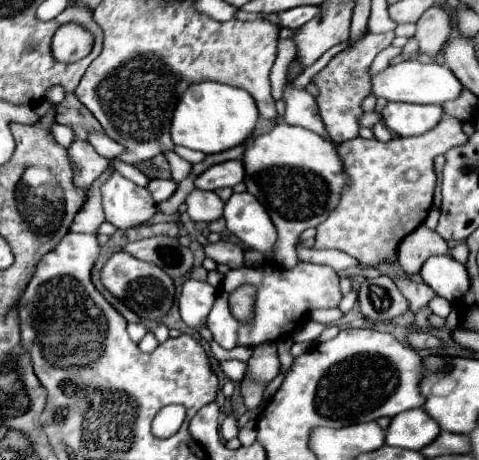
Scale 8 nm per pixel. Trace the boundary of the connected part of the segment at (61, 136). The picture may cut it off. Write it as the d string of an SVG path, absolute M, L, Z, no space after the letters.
M55 123L55 127L51 127L51 133L55 137L55 141L63 147L69 147L71 141L73 141L73 129L69 125L59 125Z

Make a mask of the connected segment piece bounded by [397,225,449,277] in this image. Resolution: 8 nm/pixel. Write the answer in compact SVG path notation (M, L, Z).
M419 225L411 235L407 235L399 245L399 265L405 275L415 275L421 269L421 263L431 255L447 253L449 247L435 231L425 225Z

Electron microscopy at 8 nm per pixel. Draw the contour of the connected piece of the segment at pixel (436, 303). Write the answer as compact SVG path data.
M435 297L431 303L429 303L429 307L431 307L431 311L435 313L435 315L439 315L439 317L447 317L449 315L449 311L451 311L451 303L447 301L447 299L441 299L441 297Z

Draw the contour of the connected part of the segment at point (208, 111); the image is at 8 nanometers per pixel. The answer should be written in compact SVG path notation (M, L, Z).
M201 81L191 87L181 97L173 113L171 123L171 139L175 145L183 145L203 153L221 153L225 149L243 145L255 133L259 113L255 99L239 87L215 83L215 81Z

